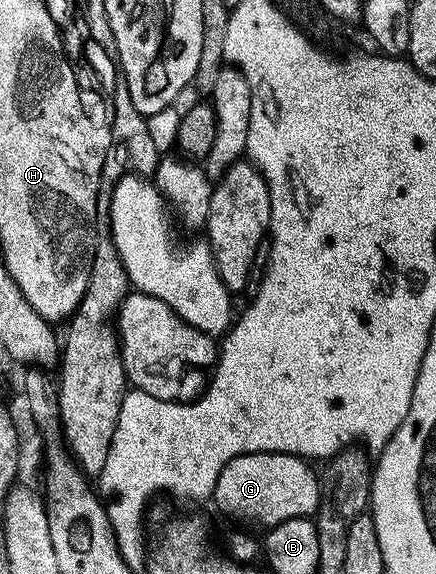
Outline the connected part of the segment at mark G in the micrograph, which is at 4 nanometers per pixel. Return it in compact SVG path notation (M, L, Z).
M248 453L234 459L222 471L214 502L224 513L249 521L252 525L265 525L272 530L287 520L315 518L320 512L322 481L305 458L285 453Z

